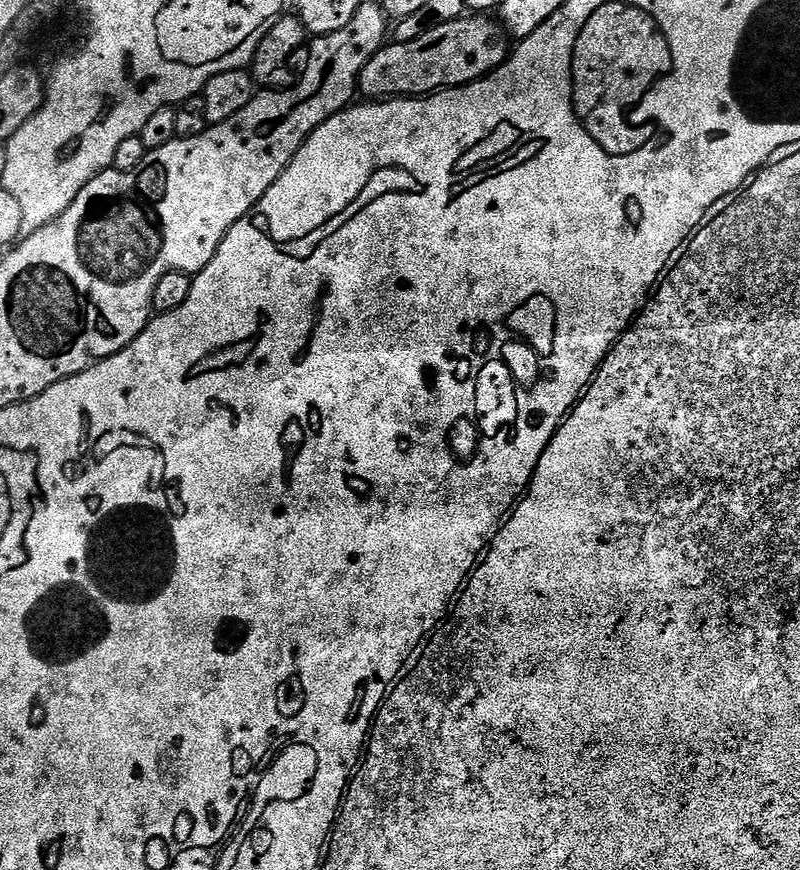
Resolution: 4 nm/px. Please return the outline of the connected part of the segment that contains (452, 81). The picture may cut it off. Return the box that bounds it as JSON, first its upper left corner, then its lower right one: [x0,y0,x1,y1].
[359,14,510,98]

